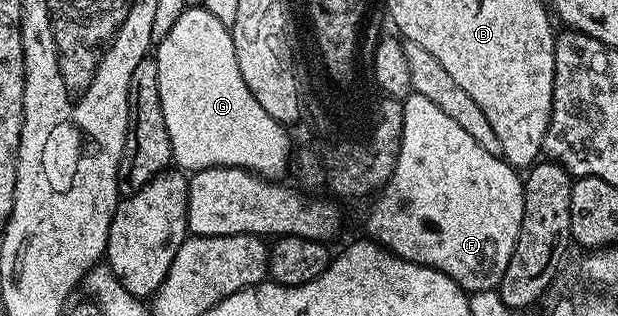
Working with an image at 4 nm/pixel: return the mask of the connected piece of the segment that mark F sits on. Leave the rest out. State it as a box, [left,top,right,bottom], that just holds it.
[366,92,526,292]

